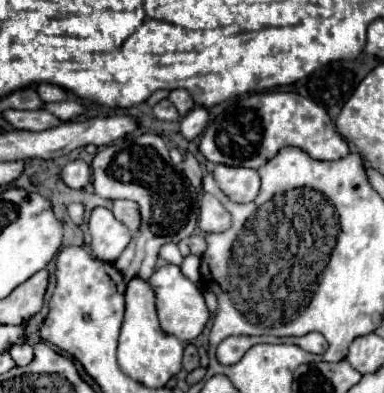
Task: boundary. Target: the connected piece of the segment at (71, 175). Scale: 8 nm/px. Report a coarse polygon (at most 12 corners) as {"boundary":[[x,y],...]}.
{"boundary":[[73,160],[61,170],[69,188],[83,188],[91,170],[83,160]]}

